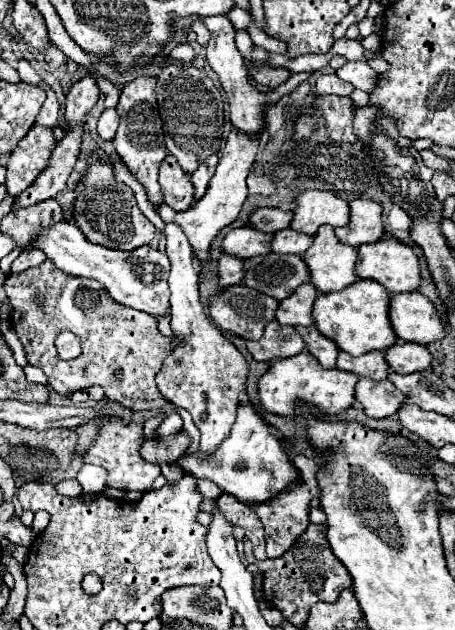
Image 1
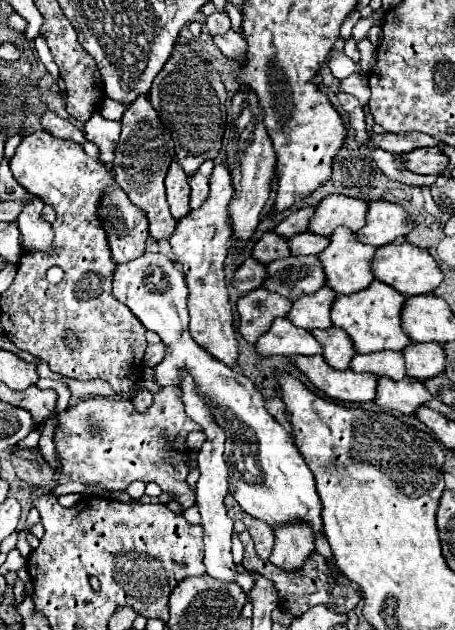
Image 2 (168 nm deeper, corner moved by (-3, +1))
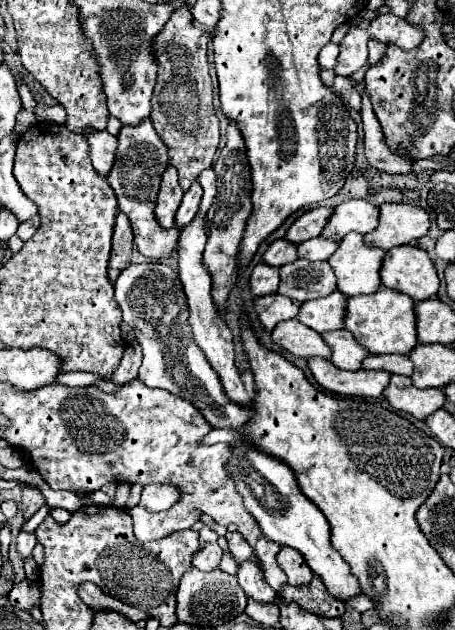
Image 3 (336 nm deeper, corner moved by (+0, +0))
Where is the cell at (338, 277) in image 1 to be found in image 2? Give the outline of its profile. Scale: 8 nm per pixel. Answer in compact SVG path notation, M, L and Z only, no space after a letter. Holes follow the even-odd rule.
M334 230L330 236L330 246L318 254L326 274L326 284L336 294L352 294L364 290L364 286L370 286L374 280L370 270L374 250L374 246L358 242L352 230Z

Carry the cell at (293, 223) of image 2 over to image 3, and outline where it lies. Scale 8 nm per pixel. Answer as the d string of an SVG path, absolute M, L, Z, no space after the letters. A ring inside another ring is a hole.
M317 207L317 209L311 209L307 211L305 215L301 215L293 225L291 229L287 231L287 239L295 245L307 241L307 239L313 239L313 237L319 237L327 225L327 221L331 219L333 215L333 209L331 207Z

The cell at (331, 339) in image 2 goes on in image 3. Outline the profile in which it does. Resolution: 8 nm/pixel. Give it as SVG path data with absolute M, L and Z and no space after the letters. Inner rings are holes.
M339 329L339 331L325 333L323 339L333 349L331 361L339 369L359 371L361 365L363 365L363 359L369 355L369 351L361 343L357 343L355 337L347 329Z

